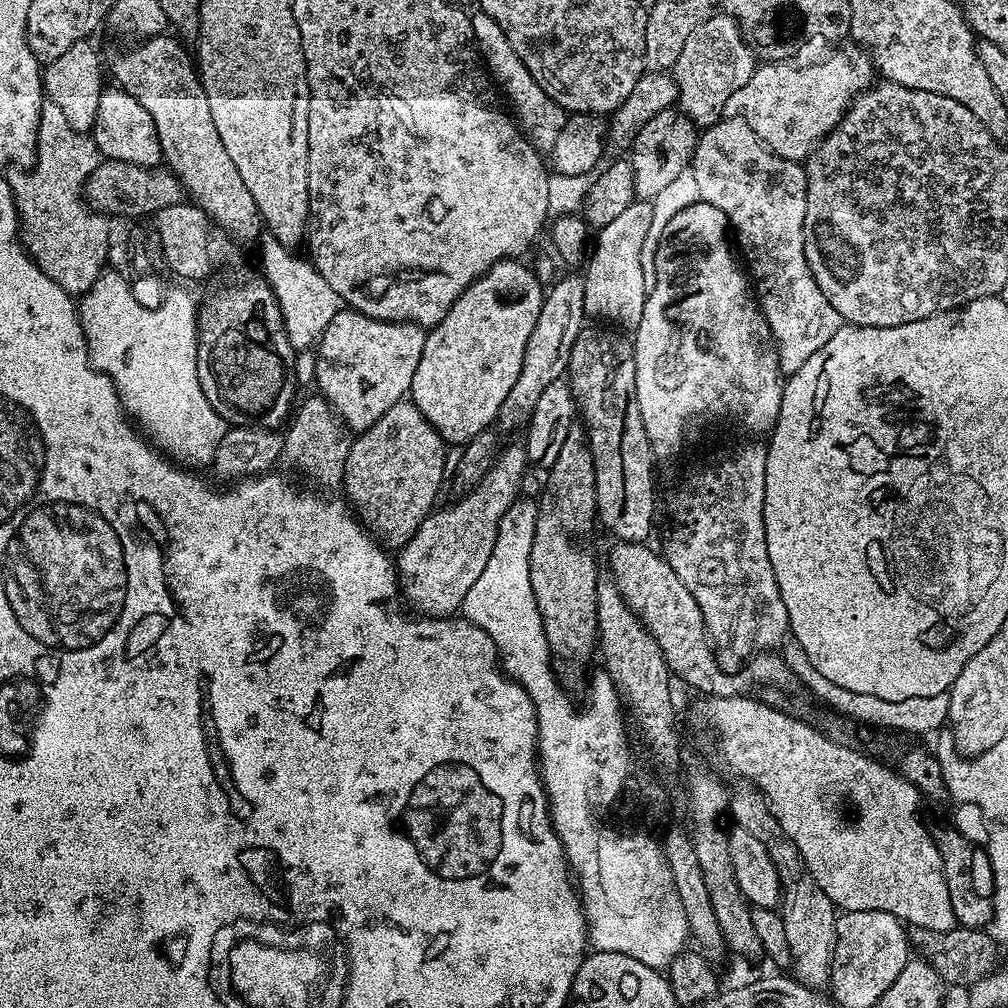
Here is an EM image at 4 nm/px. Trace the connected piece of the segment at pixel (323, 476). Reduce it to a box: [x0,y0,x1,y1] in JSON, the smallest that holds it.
[283,394,352,485]

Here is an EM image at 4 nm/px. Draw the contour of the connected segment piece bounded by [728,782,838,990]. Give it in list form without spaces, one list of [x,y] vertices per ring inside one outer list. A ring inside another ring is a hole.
[[[736,782],[736,785],[731,785],[728,812],[731,819],[733,816],[735,826],[742,827],[749,834],[754,834],[755,838],[758,838],[766,846],[766,851],[770,854],[770,859],[774,862],[774,867],[778,872],[782,889],[782,915],[786,926],[786,939],[790,941],[791,975],[798,983],[804,984],[807,988],[823,989],[829,983],[832,974],[832,951],[836,945],[836,921],[838,919],[836,905],[822,890],[822,886],[818,886],[818,882],[814,882],[798,846],[794,846],[792,839],[786,834],[786,830],[782,830],[782,826],[772,813],[769,801],[764,799],[758,788],[747,782]]]

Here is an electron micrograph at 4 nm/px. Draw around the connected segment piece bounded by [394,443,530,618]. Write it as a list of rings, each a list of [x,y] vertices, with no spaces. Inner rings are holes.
[[[523,443],[512,444],[509,448],[506,448],[506,446],[501,447],[498,455],[495,457],[495,464],[489,472],[485,474],[485,477],[482,478],[477,485],[474,485],[467,494],[462,495],[464,497],[462,497],[457,504],[452,504],[449,508],[442,509],[441,512],[439,512],[439,510],[431,511],[422,524],[418,526],[417,532],[412,538],[410,538],[408,544],[405,544],[404,547],[399,549],[398,554],[400,554],[400,557],[397,555],[394,563],[396,565],[399,583],[402,585],[402,596],[407,603],[409,600],[409,602],[417,608],[417,613],[419,613],[420,616],[438,616],[441,618],[448,618],[453,614],[459,613],[461,609],[463,609],[464,599],[470,590],[470,586],[474,586],[474,582],[478,582],[478,578],[482,575],[482,570],[486,570],[486,566],[490,562],[490,554],[494,554],[494,542],[498,538],[502,525],[505,523],[504,515],[511,510],[512,503],[515,502],[516,495],[520,492],[520,483],[524,480],[524,471],[529,471],[529,468],[528,450]]]

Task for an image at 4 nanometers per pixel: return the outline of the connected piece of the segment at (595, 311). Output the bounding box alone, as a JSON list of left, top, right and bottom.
[582,200,653,330]

